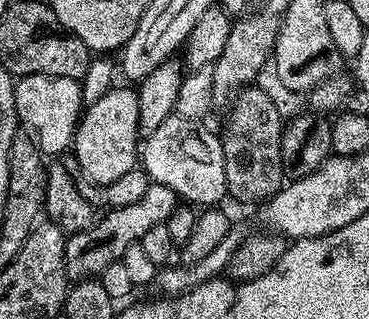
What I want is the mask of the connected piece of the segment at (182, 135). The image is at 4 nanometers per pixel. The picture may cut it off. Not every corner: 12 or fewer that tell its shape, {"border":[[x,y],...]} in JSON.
{"border":[[171,116],[142,146],[142,168],[177,199],[226,198],[221,135]]}

